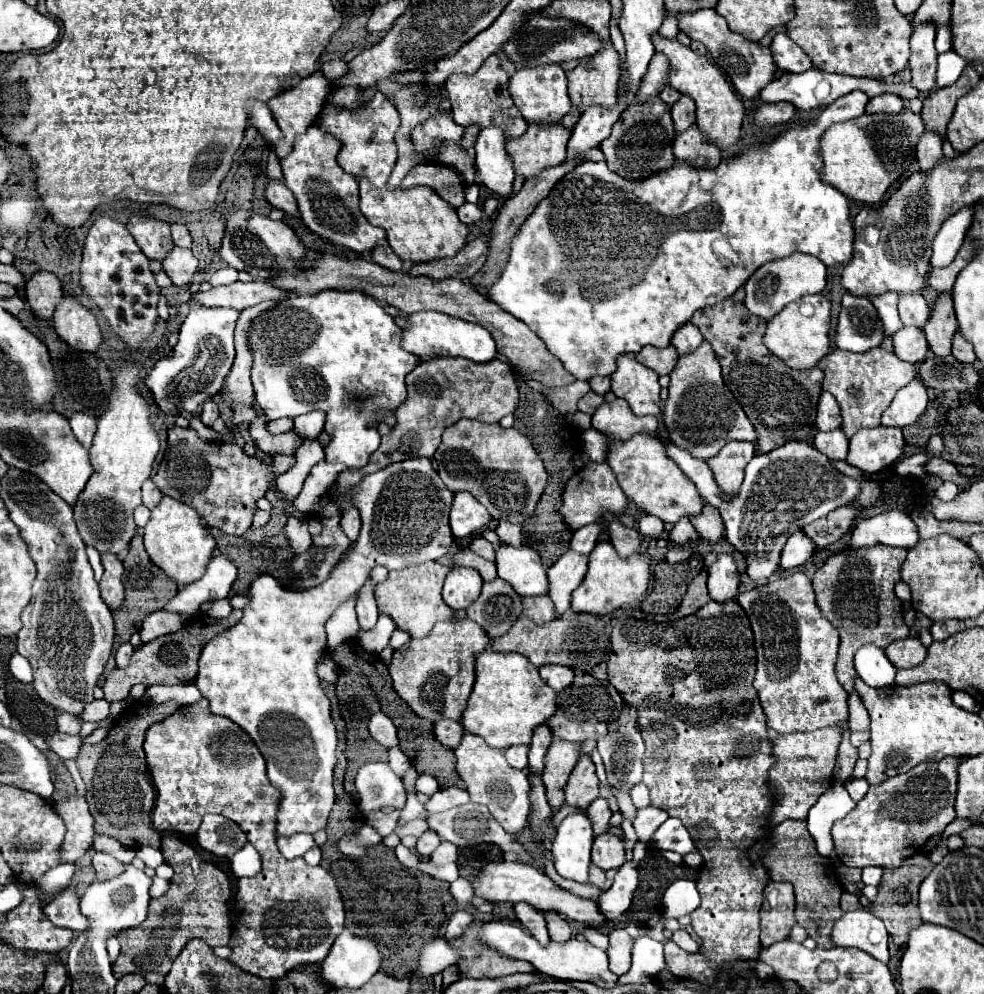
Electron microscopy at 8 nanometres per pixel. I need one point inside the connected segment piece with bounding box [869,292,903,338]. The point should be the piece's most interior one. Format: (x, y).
(886, 304)

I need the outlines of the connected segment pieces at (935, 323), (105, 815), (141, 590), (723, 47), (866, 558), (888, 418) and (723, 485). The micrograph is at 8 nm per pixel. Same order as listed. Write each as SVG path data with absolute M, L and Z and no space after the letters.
M949 292L937 294L931 318L925 324L923 332L935 356L951 354L951 340L953 340L953 334L957 332L957 318L953 312L953 300Z
M149 700L131 702L121 716L123 722L119 722L119 718L117 718L117 722L111 726L105 740L101 740L99 744L83 744L81 746L79 756L77 756L77 768L79 768L79 774L85 782L85 786L87 786L87 802L89 802L89 810L95 818L95 832L97 834L117 838L123 846L131 846L131 848L145 846L145 844L149 844L153 848L161 846L161 836L151 824L151 812L153 812L153 804L155 804L155 788L153 788L151 776L147 774L143 740L145 740L145 732L151 724L167 718L177 708L179 706L175 702L163 702L163 704L153 704L151 702L151 706L149 706Z
M135 534L131 544L129 544L129 554L125 558L125 600L123 606L113 610L113 620L115 620L115 646L129 642L131 634L139 630L143 618L147 618L151 612L161 610L175 594L177 594L177 584L167 578L167 574L151 562L143 548L143 538L141 534Z
M711 8L697 10L693 14L681 14L679 16L679 30L689 34L693 40L699 40L705 44L705 48L711 52L715 64L731 78L735 90L743 98L755 98L761 88L765 88L773 76L777 74L777 64L773 62L771 50L767 46L761 46L759 42L751 42L727 28L727 22Z
M867 546L849 548L831 556L813 576L813 588L817 604L827 620L839 630L839 656L835 664L837 680L847 692L853 692L853 654L863 642L875 642L885 648L887 644L907 638L909 626L903 620L901 600L895 596L895 584L901 580L901 564L907 556L907 548L893 546Z
M913 380L895 394L893 402L881 416L881 424L889 428L911 426L925 412L927 402L929 402L927 388L923 386L923 382Z
M727 442L717 456L707 458L705 462L711 468L719 488L725 494L735 496L741 488L745 466L751 462L753 456L755 446L751 442Z

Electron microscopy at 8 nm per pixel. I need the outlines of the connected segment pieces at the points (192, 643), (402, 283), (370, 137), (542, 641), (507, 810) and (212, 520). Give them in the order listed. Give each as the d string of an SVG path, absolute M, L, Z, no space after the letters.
M233 610L227 618L223 620L213 620L205 614L189 620L189 626L173 632L173 634L165 634L159 636L147 644L143 644L141 648L137 648L131 656L131 662L127 668L113 668L109 672L109 676L105 678L103 684L103 692L105 692L105 700L107 702L115 702L115 700L125 700L129 696L129 688L143 682L145 686L153 686L153 684L183 684L189 682L197 676L197 660L199 654L205 646L207 640L211 640L215 634L231 628L235 622L239 622L241 618L241 610Z
M325 254L319 260L313 262L311 268L297 268L293 274L279 274L271 280L273 286L279 286L281 290L291 290L293 294L317 294L325 288L333 290L359 290L367 296L373 296L379 302L391 304L405 314L413 314L419 310L435 310L443 312L467 322L481 324L489 330L497 344L497 352L503 354L509 364L523 374L525 378L533 378L547 388L559 388L575 382L575 376L561 366L561 362L547 350L543 340L535 336L527 324L499 308L495 302L487 300L483 294L479 294L471 284L459 282L459 278L445 278L445 280L433 280L427 276L411 276L407 272L393 272L383 266L377 266L373 260L367 258L341 258L335 254Z
M331 84L329 88L325 106L315 118L315 126L319 126L319 130L323 132L333 134L341 142L337 162L345 172L353 174L355 178L359 176L369 178L375 188L385 186L397 162L397 146L393 142L393 136L395 136L395 130L399 128L399 114L395 104L385 94L375 92L375 96L365 104L361 104L359 108L345 110L331 102L333 90L335 90L335 84Z
M571 614L571 618L555 618L543 626L537 626L527 616L513 622L507 634L493 638L493 652L519 652L527 656L537 668L543 664L563 664L575 670L591 672L599 662L605 662L607 650L607 624L593 614Z
M465 732L461 744L455 748L455 756L457 756L457 772L465 784L470 800L485 804L491 810L493 818L509 834L517 834L527 824L529 806L531 806L529 802L531 784L529 784L527 772L515 770L513 766L509 766L501 750L487 746L483 738L473 736L469 732Z
M171 426L167 434L167 450L153 482L163 494L193 506L209 526L235 536L241 536L251 526L257 500L271 488L273 478L295 464L293 456L275 456L273 464L267 466L247 456L237 444L201 440L193 428Z

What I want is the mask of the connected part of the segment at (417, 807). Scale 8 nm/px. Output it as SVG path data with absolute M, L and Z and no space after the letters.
M409 794L409 798L407 798L407 804L405 804L405 808L401 810L401 814L407 814L407 818L411 820L411 818L417 818L421 812L423 812L423 806L421 806L421 802L419 802L415 796L411 796L411 794Z

